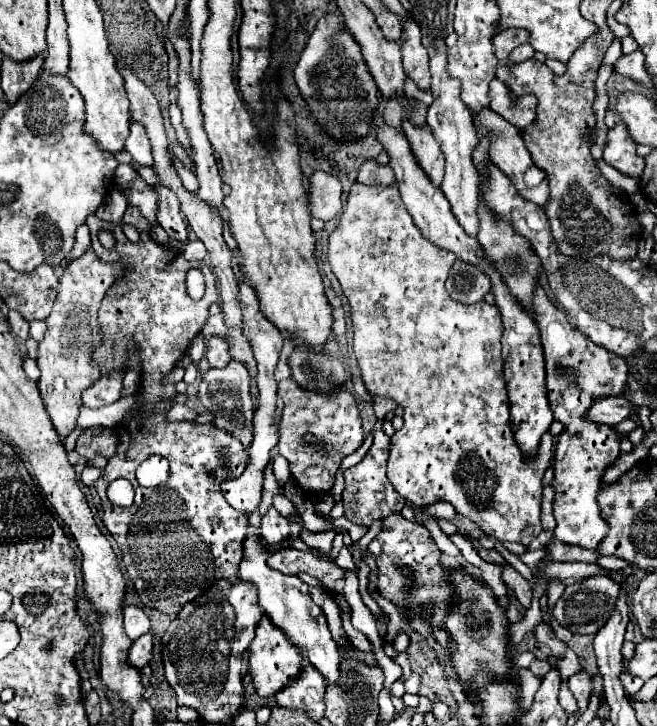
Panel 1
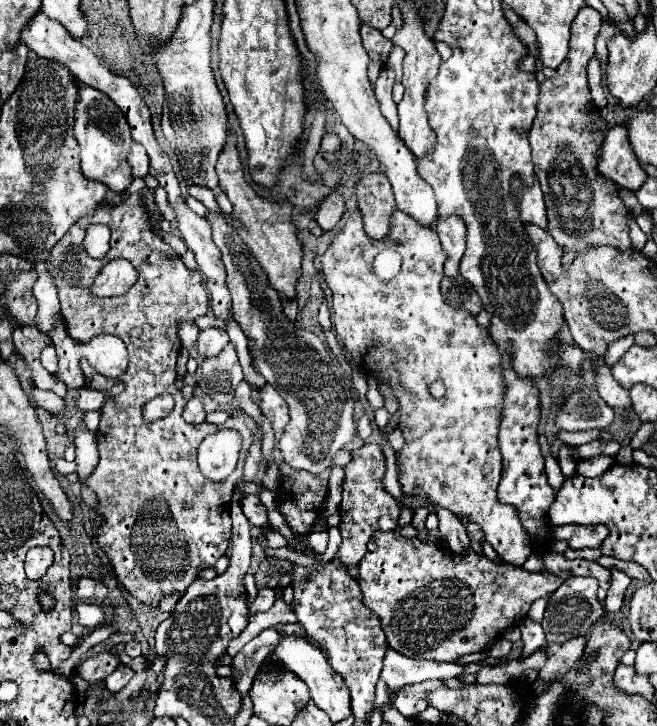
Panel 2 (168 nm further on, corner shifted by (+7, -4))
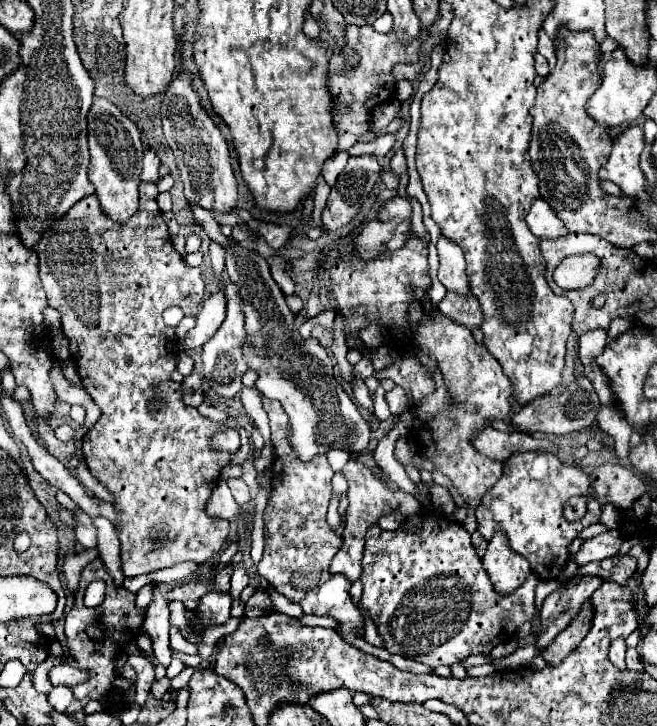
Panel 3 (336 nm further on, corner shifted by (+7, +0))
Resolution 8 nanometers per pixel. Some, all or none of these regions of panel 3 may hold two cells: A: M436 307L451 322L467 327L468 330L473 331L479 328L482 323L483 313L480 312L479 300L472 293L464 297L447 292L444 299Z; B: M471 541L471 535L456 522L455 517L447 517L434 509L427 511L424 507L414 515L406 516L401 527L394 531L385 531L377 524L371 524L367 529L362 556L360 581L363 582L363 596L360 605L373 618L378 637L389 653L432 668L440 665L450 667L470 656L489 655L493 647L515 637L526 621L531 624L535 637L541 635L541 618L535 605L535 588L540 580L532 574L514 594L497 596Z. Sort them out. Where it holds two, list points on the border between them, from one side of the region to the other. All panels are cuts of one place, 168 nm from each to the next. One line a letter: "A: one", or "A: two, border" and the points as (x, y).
A: one
B: one

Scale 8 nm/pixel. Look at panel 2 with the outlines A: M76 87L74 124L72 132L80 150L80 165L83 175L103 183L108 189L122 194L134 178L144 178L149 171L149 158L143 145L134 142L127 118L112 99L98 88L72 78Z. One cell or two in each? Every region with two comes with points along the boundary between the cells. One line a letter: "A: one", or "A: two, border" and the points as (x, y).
A: two, border (134, 142), (126, 157), (126, 162), (130, 166), (133, 178)

